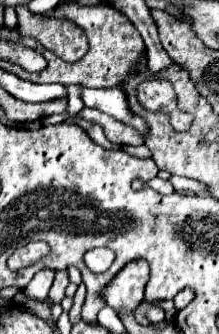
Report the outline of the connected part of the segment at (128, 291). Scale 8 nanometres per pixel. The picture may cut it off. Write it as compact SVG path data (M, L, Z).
M130 261L112 279L108 289L104 289L106 303L116 311L134 311L144 297L144 287L148 283L150 267L146 261Z

